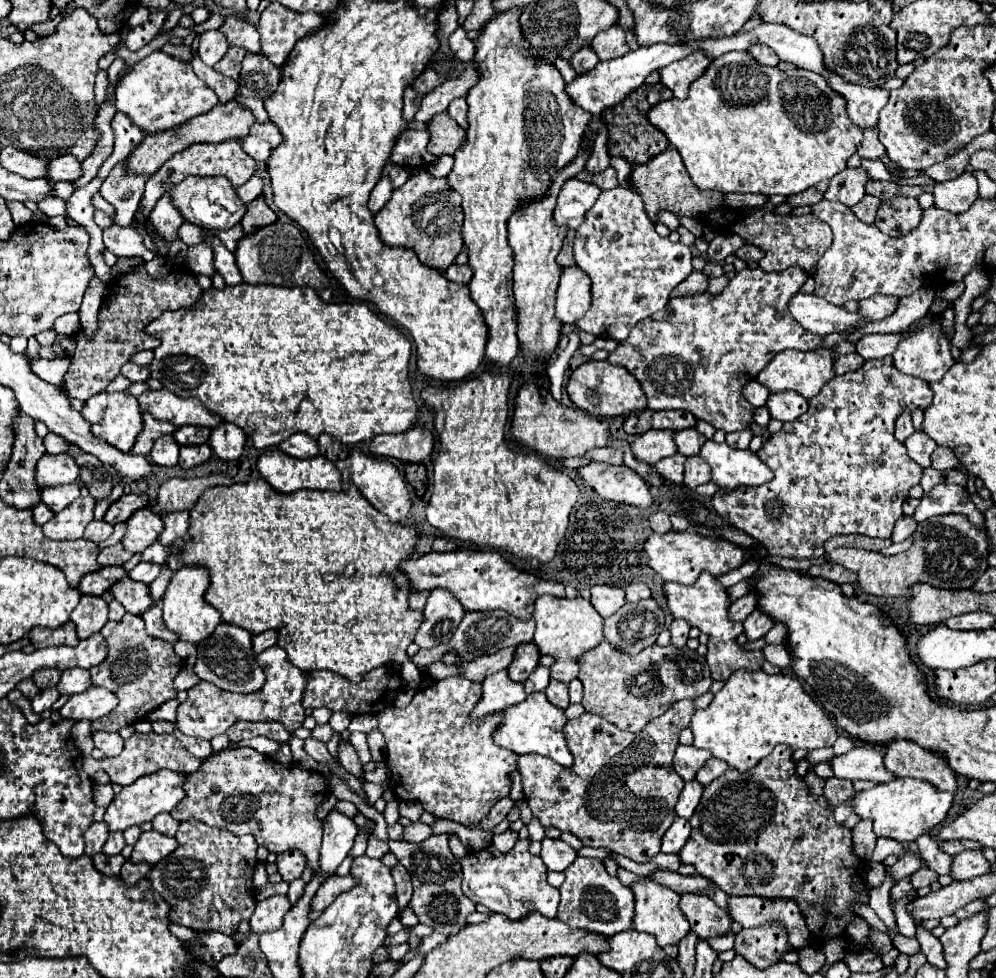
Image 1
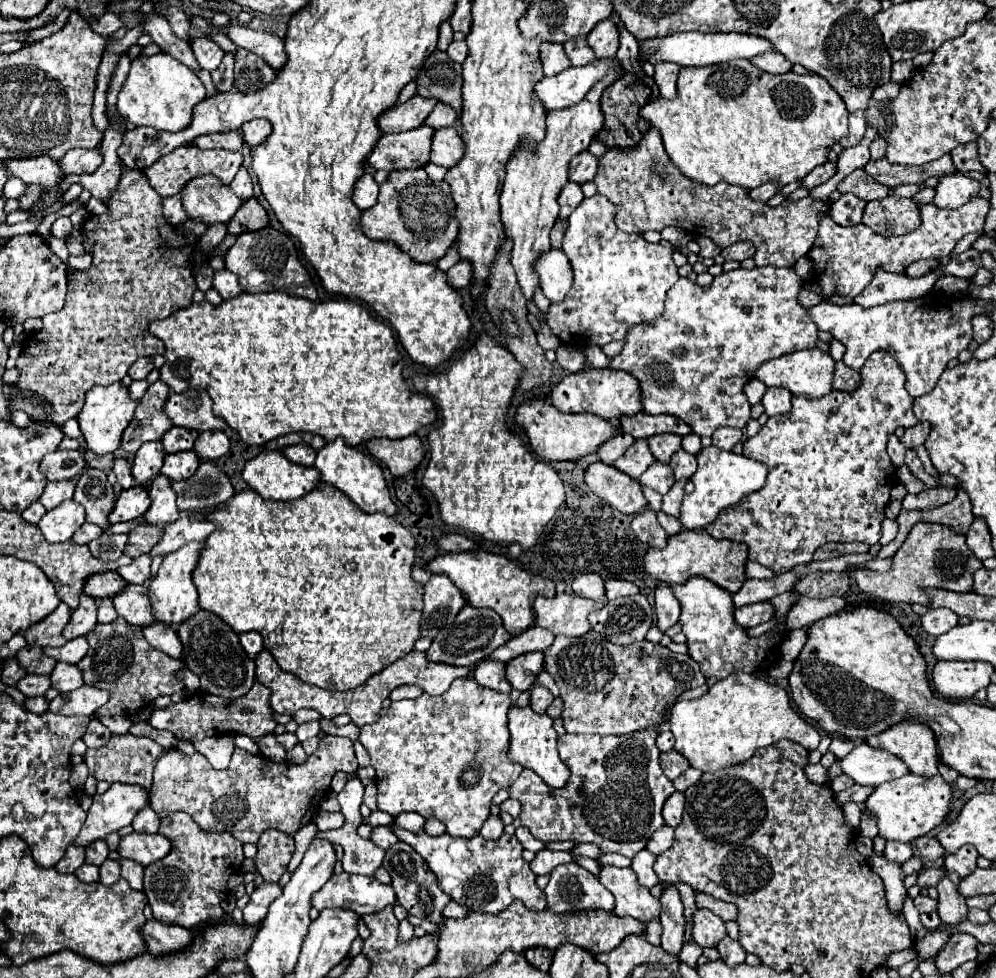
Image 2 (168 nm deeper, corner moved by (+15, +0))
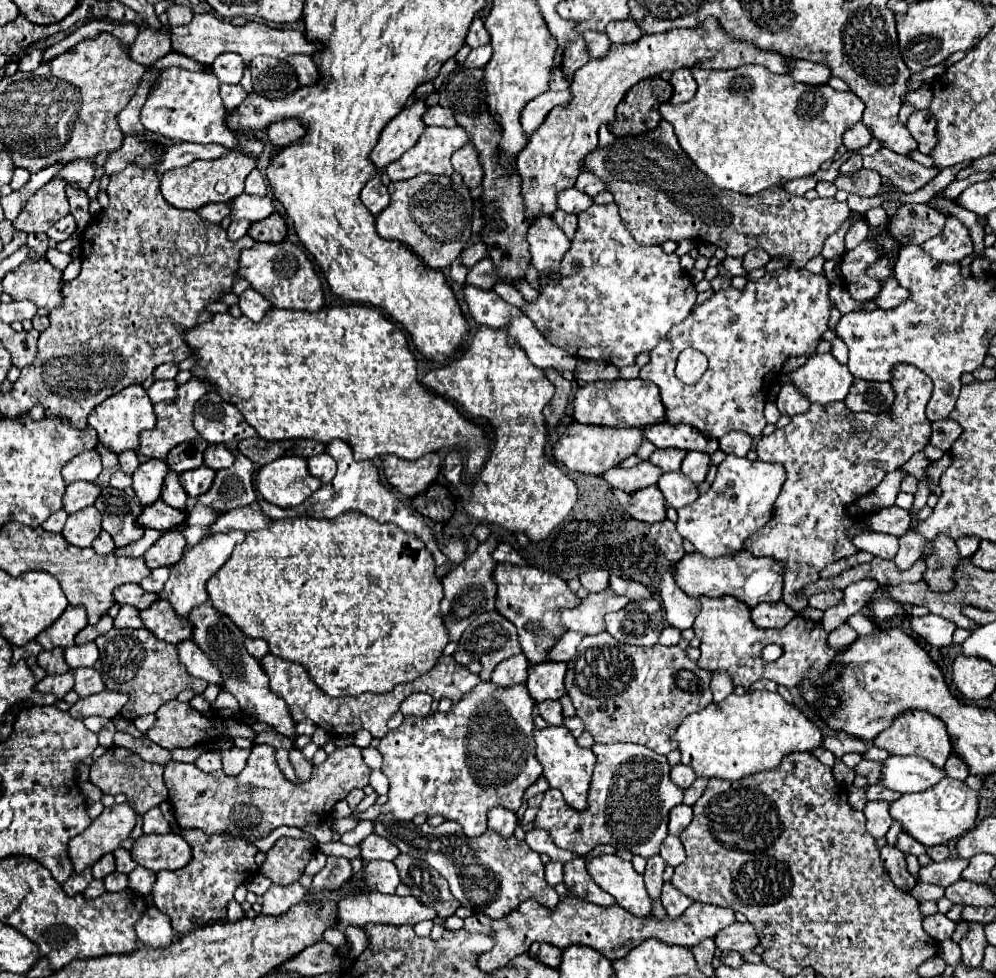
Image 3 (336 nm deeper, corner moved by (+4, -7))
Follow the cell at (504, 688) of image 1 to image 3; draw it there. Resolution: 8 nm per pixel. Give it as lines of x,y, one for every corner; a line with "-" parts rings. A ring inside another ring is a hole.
522,653
504,659
492,673
492,681
500,687
512,687
516,683
524,683
526,679
528,679
528,661

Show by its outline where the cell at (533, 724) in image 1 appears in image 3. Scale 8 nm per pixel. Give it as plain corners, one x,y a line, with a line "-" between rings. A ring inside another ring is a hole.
564,725
534,731
534,737
536,737
536,757
544,767
544,777
548,779
550,787
560,789
566,803
572,809
584,811
584,807
588,807
588,789
590,789
592,771
594,771
594,761
596,761
592,749
580,747

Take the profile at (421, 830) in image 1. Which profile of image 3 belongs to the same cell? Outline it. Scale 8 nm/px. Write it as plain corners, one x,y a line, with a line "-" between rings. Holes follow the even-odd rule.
376,833
368,835
360,845
360,855
362,855
362,861
376,861
376,859
382,859
382,861
394,861
400,851
398,847
394,847
390,841
378,837

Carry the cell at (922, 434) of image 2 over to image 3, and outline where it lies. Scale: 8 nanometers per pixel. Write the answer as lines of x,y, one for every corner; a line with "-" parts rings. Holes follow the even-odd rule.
952,419
936,421
936,423
932,423
930,443
942,451
948,451
952,447
952,443
960,437
960,433
962,433
962,427
956,421
952,421

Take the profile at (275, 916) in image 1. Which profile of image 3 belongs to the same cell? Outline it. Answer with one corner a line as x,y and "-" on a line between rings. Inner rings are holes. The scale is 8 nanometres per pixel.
300,883
292,885
270,885
270,889
264,893
264,903
262,903
262,913
264,915
284,915
292,905
300,903
308,889
302,887

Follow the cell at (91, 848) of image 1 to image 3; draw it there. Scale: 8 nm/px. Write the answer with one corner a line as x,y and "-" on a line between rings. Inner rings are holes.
90,867
84,871
84,873
72,873
70,875
70,879
62,885
62,889
64,889
64,893
68,895
68,897
72,897
72,895
80,895
80,893
84,893
84,889
88,887
88,883
92,881
92,871
90,871

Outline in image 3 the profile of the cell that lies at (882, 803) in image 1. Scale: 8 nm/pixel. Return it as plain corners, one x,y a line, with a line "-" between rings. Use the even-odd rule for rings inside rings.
946,777
938,785
934,785
930,791
902,795
898,801
890,805
890,815
892,819
898,819
902,823
902,829
908,831
922,845
926,847
942,845
962,837
966,831
970,831
976,825
978,793
972,791
964,781

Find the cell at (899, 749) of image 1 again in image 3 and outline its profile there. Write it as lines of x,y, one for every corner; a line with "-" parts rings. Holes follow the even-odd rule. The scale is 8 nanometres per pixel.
910,709
910,711
904,711
902,715
898,715
888,729
878,733
878,737
874,739
874,745
880,749
886,749
890,755
914,753
918,757
928,759
936,767
944,767
948,755
952,753
952,743
950,743
950,737
946,733
944,721
938,719
936,715
920,711
920,709

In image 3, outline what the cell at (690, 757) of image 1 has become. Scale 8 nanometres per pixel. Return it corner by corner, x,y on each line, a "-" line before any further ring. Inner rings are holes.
678,763
678,765
674,765
672,771
670,771
670,779
672,779
680,789
688,789
688,787
694,783
696,773
692,771
692,767
686,767
686,765

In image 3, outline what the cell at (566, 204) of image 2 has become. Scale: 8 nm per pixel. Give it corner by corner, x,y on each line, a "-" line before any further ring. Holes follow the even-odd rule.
576,187
564,189
558,193
558,207
564,209
566,213
582,213
592,205
592,197
584,195

